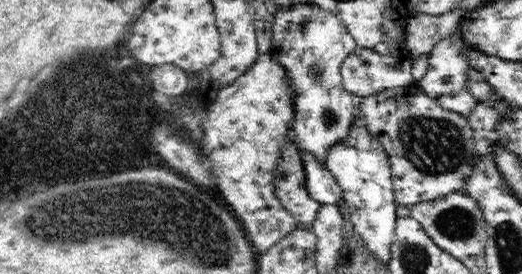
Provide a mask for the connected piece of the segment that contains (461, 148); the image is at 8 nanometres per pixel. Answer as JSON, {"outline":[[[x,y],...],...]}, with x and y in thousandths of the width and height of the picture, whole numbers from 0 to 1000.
{"outline":[[[791,303],[772,318],[751,318],[720,343],[699,350],[684,369],[684,438],[730,529],[751,606],[753,682],[759,741],[787,759],[808,734],[830,734],[851,712],[885,701],[891,657],[906,624],[912,558],[912,507],[895,427],[845,391],[835,361],[803,328]]]}

